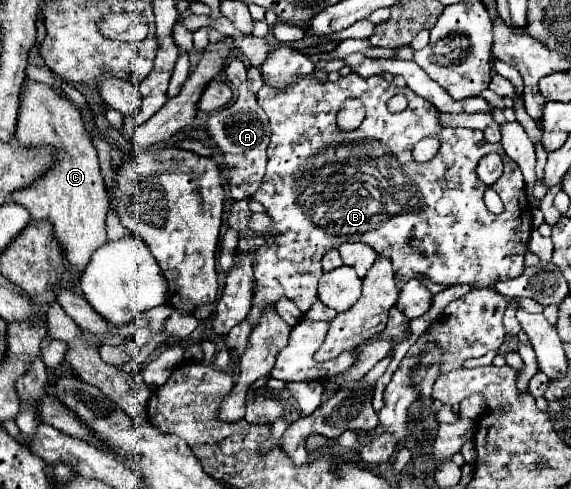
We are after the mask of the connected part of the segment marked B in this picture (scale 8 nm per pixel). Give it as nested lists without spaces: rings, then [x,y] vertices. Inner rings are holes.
[[[349,74],[327,84],[319,84],[313,76],[303,76],[289,82],[285,90],[275,90],[265,82],[257,92],[257,102],[269,116],[271,144],[265,178],[251,198],[267,208],[267,214],[273,218],[273,228],[267,236],[259,236],[253,230],[239,236],[239,248],[251,250],[255,260],[255,296],[247,316],[251,324],[257,324],[263,306],[275,304],[281,296],[291,298],[299,310],[307,312],[313,306],[311,302],[317,302],[315,282],[297,282],[297,274],[321,270],[323,252],[339,248],[343,242],[365,242],[379,254],[391,258],[399,288],[407,280],[419,278],[419,274],[427,274],[437,284],[469,284],[473,288],[493,286],[497,280],[511,280],[523,274],[531,234],[531,206],[527,202],[523,174],[501,144],[483,140],[481,130],[445,128],[439,120],[439,110],[425,110],[421,96],[409,88],[395,88],[395,84],[385,82],[381,76],[361,78]],[[395,94],[405,94],[409,100],[409,106],[399,114],[387,110],[387,100]],[[353,96],[363,102],[365,118],[359,130],[345,132],[337,126],[339,110],[333,110],[331,104],[345,104],[345,100]],[[429,136],[439,138],[439,152],[425,164],[415,162],[411,154],[413,146]],[[489,152],[497,152],[505,164],[503,176],[493,186],[483,184],[475,172],[479,160]],[[389,164],[399,164],[399,176],[389,176]],[[487,188],[493,188],[503,198],[505,210],[501,214],[493,214],[485,208],[483,192]]]

